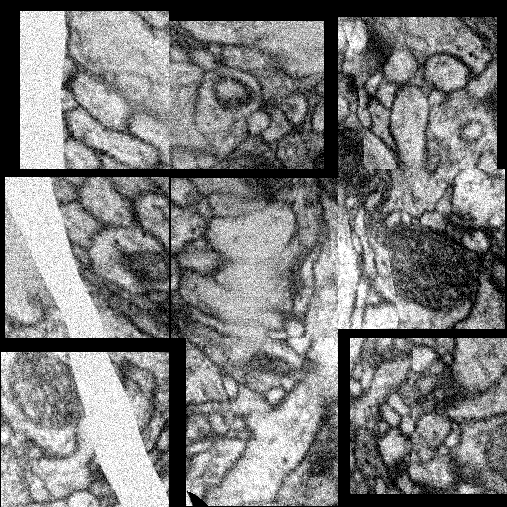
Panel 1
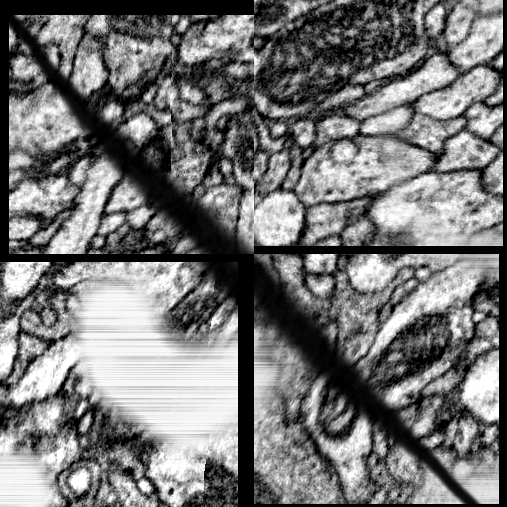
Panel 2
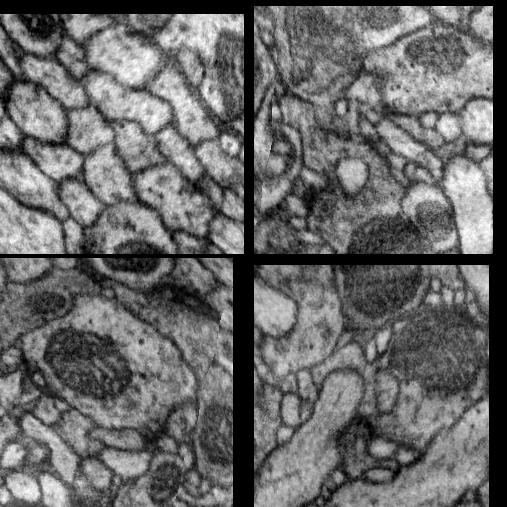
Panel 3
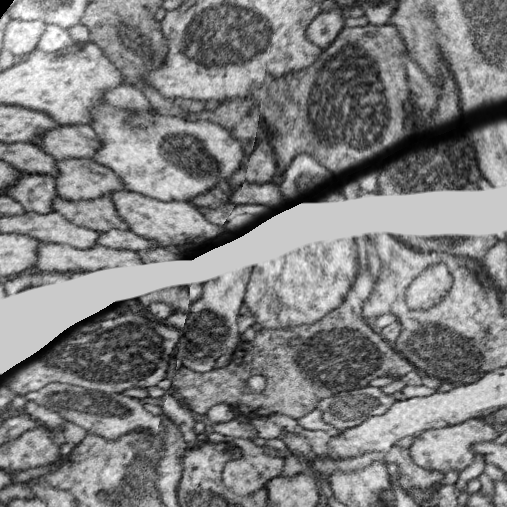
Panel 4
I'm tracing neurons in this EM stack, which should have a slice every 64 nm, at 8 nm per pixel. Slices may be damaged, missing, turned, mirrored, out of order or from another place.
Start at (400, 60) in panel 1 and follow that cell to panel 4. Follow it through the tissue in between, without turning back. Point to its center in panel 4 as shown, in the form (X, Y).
(293, 464)

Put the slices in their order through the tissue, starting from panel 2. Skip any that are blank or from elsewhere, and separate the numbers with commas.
2, 4, 3, 1

